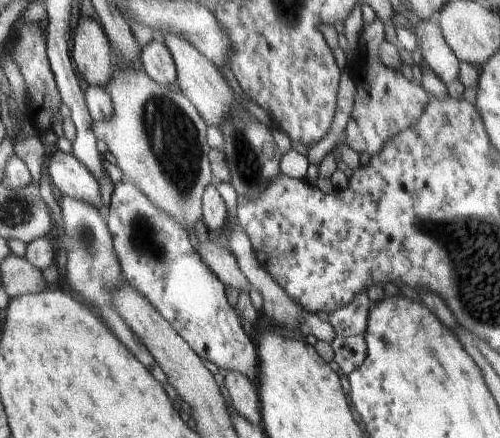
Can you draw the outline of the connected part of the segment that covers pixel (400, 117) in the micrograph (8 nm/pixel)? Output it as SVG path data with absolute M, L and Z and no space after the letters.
M378 18L364 24L358 36L361 64L348 71L357 93L354 96L354 110L348 120L346 136L343 138L346 144L360 155L367 152L372 157L384 148L384 144L392 139L392 136L418 121L430 98L422 86L407 80L399 70L382 64L378 52L385 38L384 26Z

